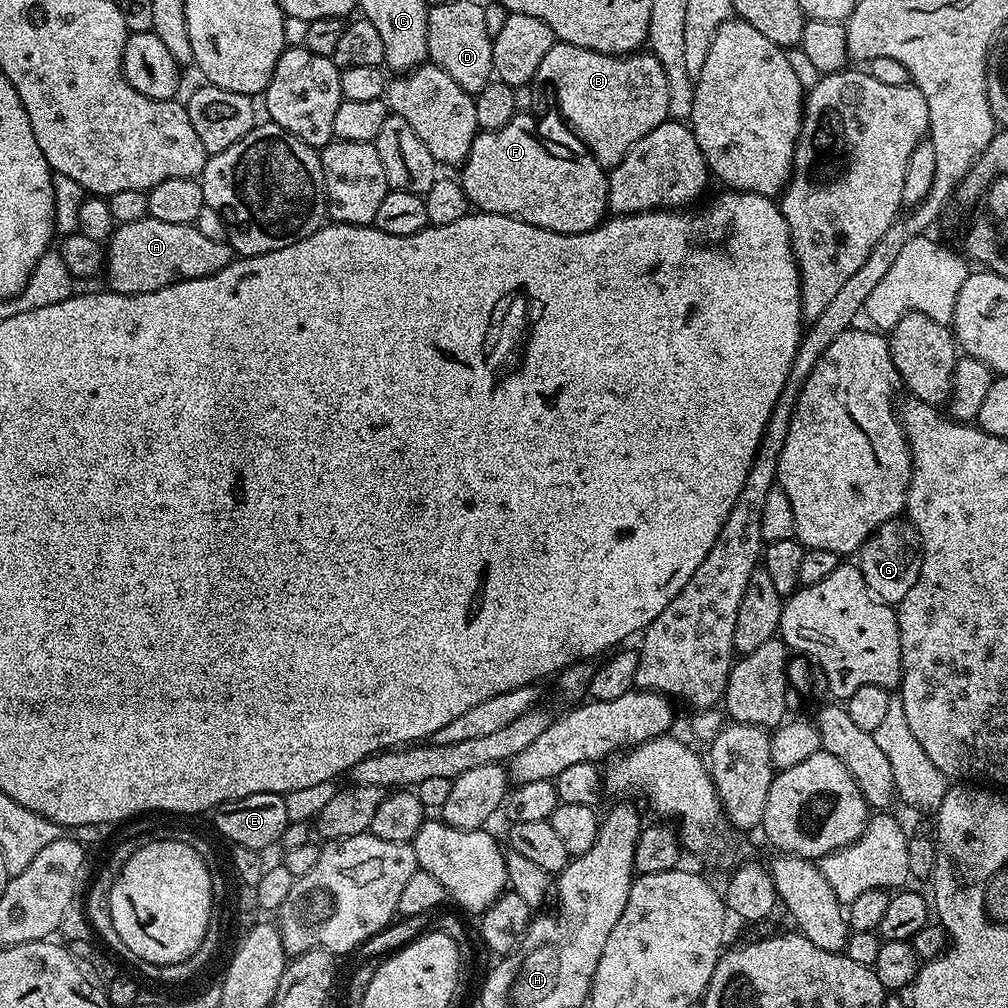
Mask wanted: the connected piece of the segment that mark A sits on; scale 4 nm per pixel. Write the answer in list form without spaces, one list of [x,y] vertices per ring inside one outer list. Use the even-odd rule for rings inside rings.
[[[149,216],[142,222],[119,225],[106,241],[106,259],[102,269],[108,275],[107,287],[113,292],[133,296],[139,292],[162,290],[180,280],[206,278],[234,259],[232,245],[227,239],[206,238],[195,224],[158,222]]]

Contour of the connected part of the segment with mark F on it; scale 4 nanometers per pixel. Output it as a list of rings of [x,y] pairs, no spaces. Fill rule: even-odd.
[[[517,111],[516,116],[498,130],[477,131],[470,154],[459,169],[458,179],[468,195],[469,205],[479,211],[513,216],[530,226],[554,230],[558,234],[582,234],[597,228],[609,215],[608,172],[564,123],[559,111],[551,111],[540,117],[532,112]]]

